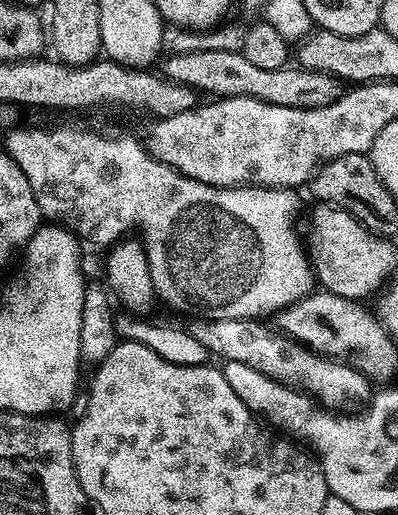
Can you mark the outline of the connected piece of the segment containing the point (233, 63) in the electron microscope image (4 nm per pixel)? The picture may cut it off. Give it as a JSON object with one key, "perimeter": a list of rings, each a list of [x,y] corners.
{"perimeter":[[[208,47],[205,51],[184,51],[163,60],[163,74],[174,83],[184,83],[197,92],[209,91],[212,97],[249,95],[270,105],[287,107],[321,107],[333,103],[342,93],[341,80],[335,74],[309,67],[289,65],[282,69],[258,69],[250,65],[239,50],[227,51],[224,47]]]}

